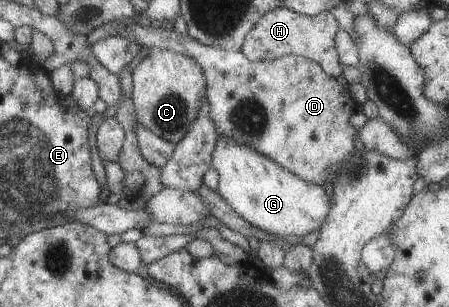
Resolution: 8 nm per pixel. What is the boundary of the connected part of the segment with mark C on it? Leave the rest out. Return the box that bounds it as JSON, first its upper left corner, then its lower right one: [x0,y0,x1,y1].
[132,47,206,144]

